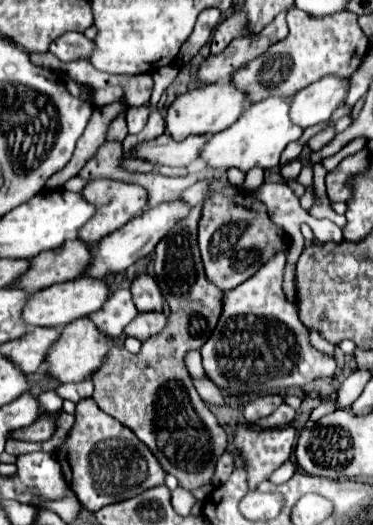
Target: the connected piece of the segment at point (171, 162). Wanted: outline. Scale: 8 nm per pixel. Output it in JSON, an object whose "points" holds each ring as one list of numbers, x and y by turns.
{"points":[[163,133,161,137,141,143,135,149,135,157,147,159,153,165,169,165,169,167,187,167,191,161,195,161,205,143,211,135,189,135,183,141,175,141,169,133]]}

